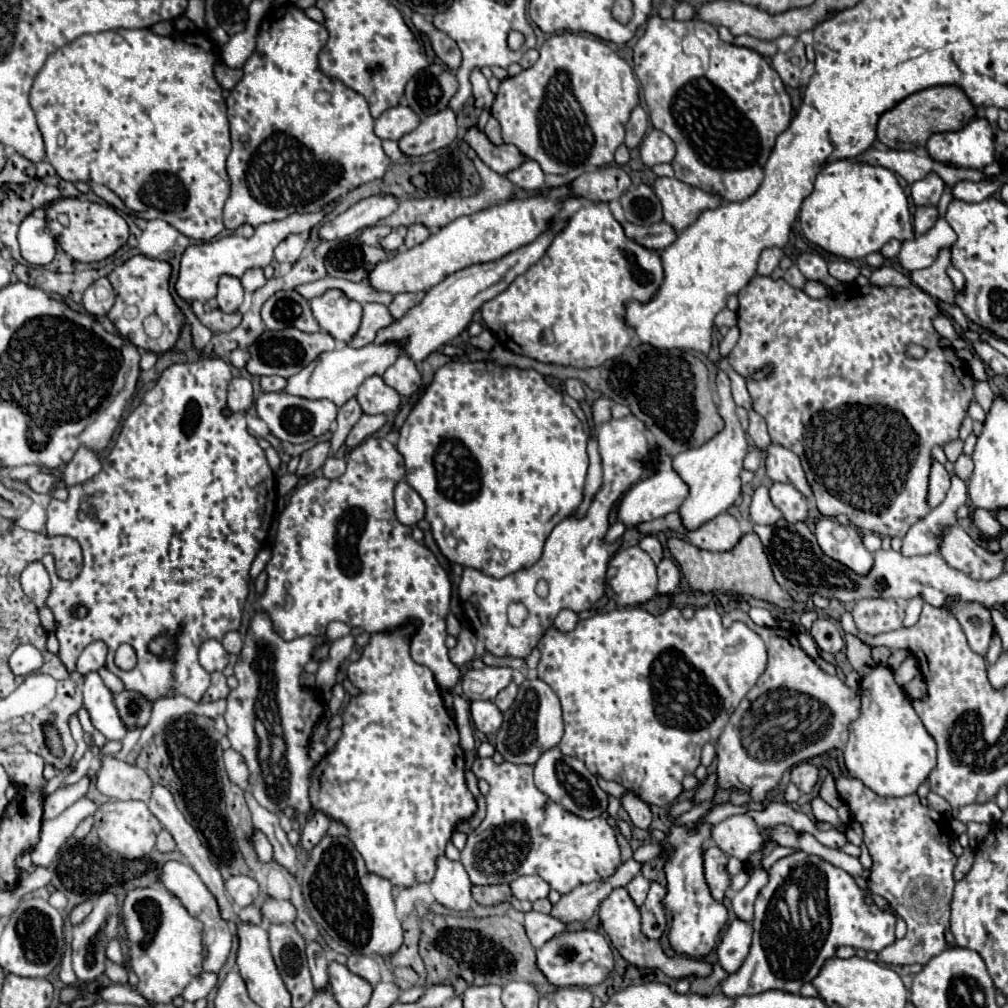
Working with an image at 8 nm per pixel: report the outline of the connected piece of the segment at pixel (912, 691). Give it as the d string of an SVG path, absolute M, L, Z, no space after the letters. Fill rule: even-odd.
M915 677L913 681L909 681L909 685L905 685L905 693L909 699L925 699L927 697L927 685L921 677Z

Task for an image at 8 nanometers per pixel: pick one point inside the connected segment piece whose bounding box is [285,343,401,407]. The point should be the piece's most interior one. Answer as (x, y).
(336, 375)

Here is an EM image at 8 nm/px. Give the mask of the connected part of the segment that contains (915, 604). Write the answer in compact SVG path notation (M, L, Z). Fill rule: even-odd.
M919 597L915 599L909 599L907 605L905 605L905 619L903 619L903 627L911 627L917 623L919 615L921 615L921 607L923 607L923 601Z

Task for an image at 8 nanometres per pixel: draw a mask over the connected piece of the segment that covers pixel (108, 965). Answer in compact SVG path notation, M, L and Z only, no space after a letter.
M105 959L105 975L113 981L113 983L121 983L121 985L127 985L127 971L113 963L111 959Z

